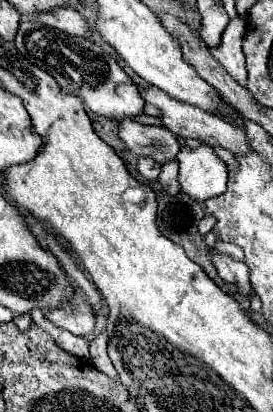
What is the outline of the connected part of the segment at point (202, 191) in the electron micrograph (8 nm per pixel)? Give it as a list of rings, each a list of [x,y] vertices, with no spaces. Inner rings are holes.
[[[209,145],[195,151],[181,149],[179,161],[179,183],[181,193],[189,195],[193,201],[205,201],[215,195],[223,195],[227,189],[227,167]]]

